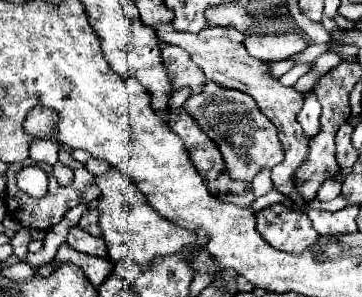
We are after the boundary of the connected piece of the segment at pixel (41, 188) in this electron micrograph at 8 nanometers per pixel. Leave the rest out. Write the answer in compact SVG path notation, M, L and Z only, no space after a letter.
M37 165L21 169L16 179L19 188L31 197L41 198L48 191L48 176Z

